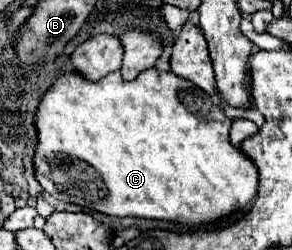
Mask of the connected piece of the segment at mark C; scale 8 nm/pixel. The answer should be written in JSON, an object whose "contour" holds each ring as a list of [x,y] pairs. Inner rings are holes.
{"contour":[[[146,69],[142,71],[134,81],[126,83],[122,81],[120,73],[110,73],[102,77],[100,81],[86,81],[78,73],[68,73],[58,79],[50,87],[50,91],[42,97],[42,103],[38,105],[38,117],[36,117],[36,129],[38,129],[38,147],[34,155],[36,165],[36,179],[42,185],[46,193],[50,193],[58,201],[76,203],[80,207],[86,207],[90,211],[98,211],[110,217],[140,217],[140,219],[160,219],[160,221],[172,221],[180,223],[182,227],[198,227],[198,225],[214,225],[222,219],[232,217],[240,209],[244,209],[258,191],[258,171],[254,167],[254,161],[236,145],[230,143],[230,125],[232,121],[224,115],[220,101],[208,93],[204,93],[200,87],[192,85],[190,81],[174,75],[172,71],[156,71]]]}

